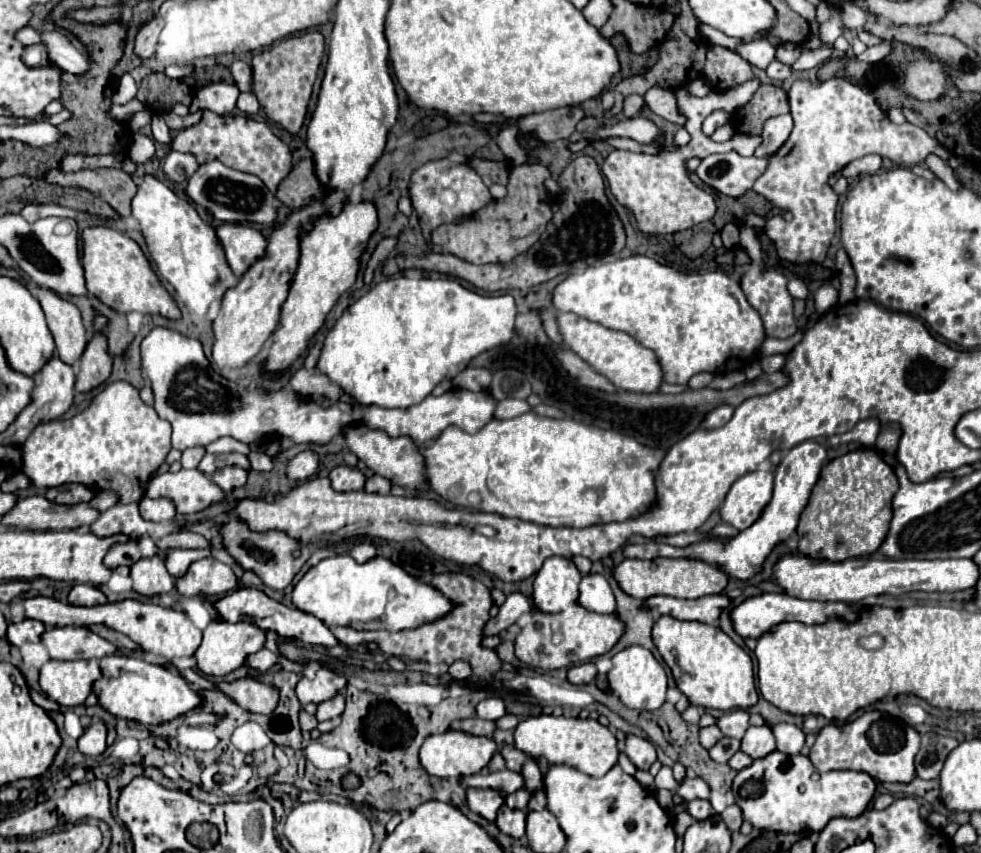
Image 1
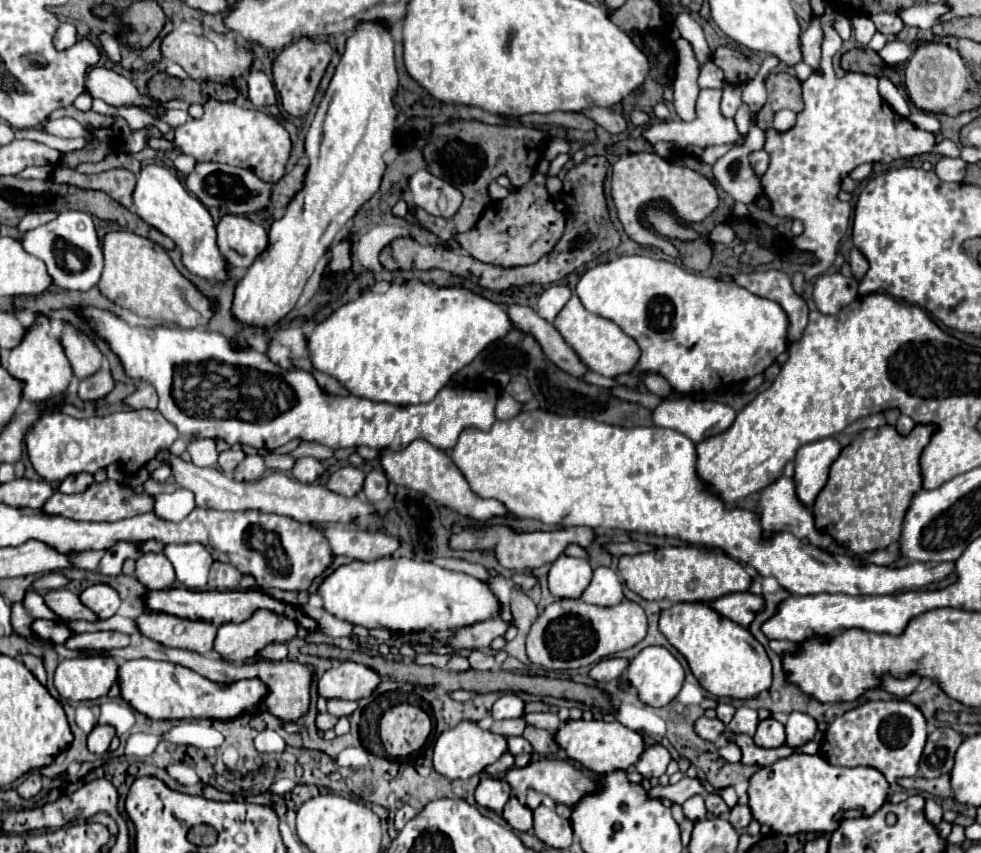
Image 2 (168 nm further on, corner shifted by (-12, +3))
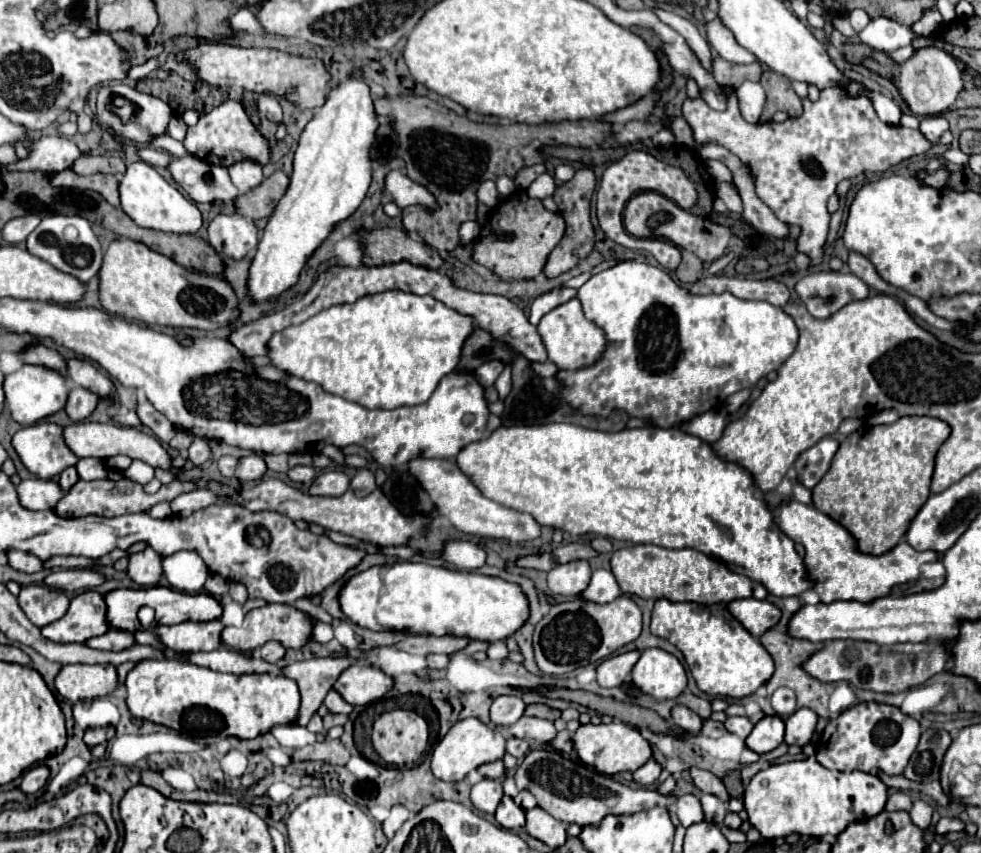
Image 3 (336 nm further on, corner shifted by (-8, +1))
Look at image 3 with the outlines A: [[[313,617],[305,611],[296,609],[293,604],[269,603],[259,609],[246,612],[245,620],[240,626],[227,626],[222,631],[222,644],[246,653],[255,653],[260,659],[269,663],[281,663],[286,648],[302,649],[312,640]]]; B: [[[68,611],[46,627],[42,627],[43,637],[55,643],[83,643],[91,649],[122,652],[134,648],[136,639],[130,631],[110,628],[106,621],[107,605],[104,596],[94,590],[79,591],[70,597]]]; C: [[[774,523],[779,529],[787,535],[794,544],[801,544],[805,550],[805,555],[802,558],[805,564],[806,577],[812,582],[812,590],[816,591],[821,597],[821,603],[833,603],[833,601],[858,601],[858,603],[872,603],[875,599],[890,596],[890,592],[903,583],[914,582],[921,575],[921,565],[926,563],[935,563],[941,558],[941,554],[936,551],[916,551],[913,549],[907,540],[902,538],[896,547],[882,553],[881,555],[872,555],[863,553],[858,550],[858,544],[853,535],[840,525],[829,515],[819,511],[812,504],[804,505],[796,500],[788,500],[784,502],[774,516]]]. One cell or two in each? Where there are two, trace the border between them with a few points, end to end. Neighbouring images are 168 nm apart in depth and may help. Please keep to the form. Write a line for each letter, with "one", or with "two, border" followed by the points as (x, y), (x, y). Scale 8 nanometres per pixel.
A: two, border (285, 648), (277, 640), (273, 639), (267, 640), (256, 652)
B: two, border (109, 627), (103, 634), (93, 636), (84, 643)
C: one

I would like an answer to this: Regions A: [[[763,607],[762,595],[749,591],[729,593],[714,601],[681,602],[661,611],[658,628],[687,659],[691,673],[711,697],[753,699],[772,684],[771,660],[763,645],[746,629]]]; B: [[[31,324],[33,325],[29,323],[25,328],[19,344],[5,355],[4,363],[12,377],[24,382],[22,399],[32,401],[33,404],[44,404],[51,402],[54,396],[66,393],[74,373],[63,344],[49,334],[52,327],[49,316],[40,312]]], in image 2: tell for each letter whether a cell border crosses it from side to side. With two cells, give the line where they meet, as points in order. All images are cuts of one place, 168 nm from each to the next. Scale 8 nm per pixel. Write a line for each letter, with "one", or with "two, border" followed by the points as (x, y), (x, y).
A: two, border (705, 602), (723, 616), (745, 627)
B: one

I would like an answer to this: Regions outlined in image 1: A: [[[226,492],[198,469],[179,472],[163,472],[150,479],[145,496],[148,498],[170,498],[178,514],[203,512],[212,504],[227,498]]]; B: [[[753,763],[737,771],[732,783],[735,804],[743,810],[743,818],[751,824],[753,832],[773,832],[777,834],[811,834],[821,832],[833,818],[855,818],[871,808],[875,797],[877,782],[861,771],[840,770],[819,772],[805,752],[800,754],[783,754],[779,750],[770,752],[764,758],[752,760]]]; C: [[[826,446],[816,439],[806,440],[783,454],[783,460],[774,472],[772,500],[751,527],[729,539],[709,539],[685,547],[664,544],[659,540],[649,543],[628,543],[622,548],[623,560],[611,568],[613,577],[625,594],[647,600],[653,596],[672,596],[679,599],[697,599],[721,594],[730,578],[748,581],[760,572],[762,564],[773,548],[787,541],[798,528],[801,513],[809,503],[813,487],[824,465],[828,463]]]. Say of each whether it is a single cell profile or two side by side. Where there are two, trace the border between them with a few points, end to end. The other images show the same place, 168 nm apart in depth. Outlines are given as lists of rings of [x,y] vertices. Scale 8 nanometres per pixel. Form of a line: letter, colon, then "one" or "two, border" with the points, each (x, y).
A: one
B: one
C: two, border (625, 559), (650, 559), (659, 556), (693, 557), (719, 566), (730, 577)

